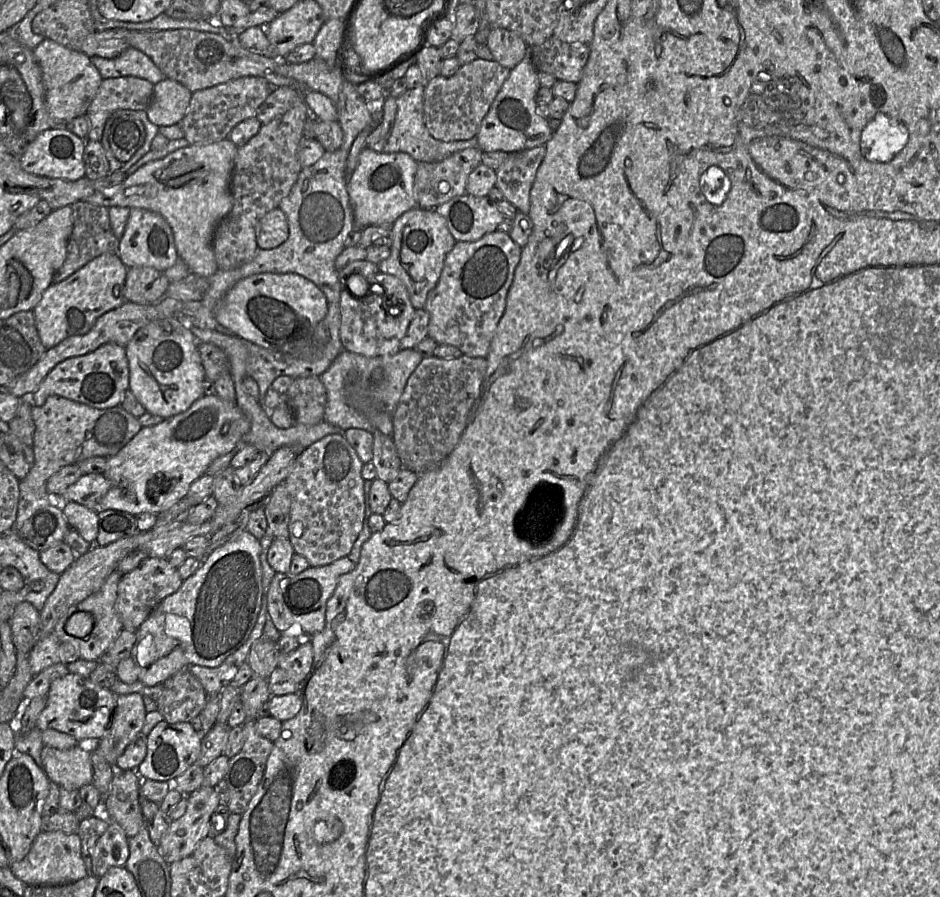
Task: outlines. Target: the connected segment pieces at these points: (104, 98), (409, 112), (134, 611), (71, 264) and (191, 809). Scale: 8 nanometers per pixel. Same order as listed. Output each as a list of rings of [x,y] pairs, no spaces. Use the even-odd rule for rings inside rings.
[[[135,76],[103,79],[85,114],[90,122],[86,139],[100,142],[104,125],[115,111],[146,110],[153,89],[151,82]]]
[[[420,85],[413,89],[407,89],[405,93],[396,98],[395,121],[383,151],[386,153],[404,152],[419,163],[439,162],[458,151],[477,147],[478,140],[476,136],[467,140],[455,141],[439,141],[431,136],[424,122],[424,91],[425,86]]]
[[[147,557],[138,567],[124,574],[118,585],[118,597],[115,603],[115,610],[123,628],[137,632],[153,610],[166,597],[175,593],[181,587],[182,582],[179,570],[164,558]]]
[[[80,200],[71,205],[73,230],[67,244],[67,255],[62,266],[53,276],[53,283],[59,283],[93,259],[105,253],[118,253],[119,239],[114,235],[108,208]]]
[[[202,785],[186,796],[187,809],[177,820],[171,821],[158,846],[168,864],[191,855],[210,830],[210,817],[219,803],[213,787]]]

